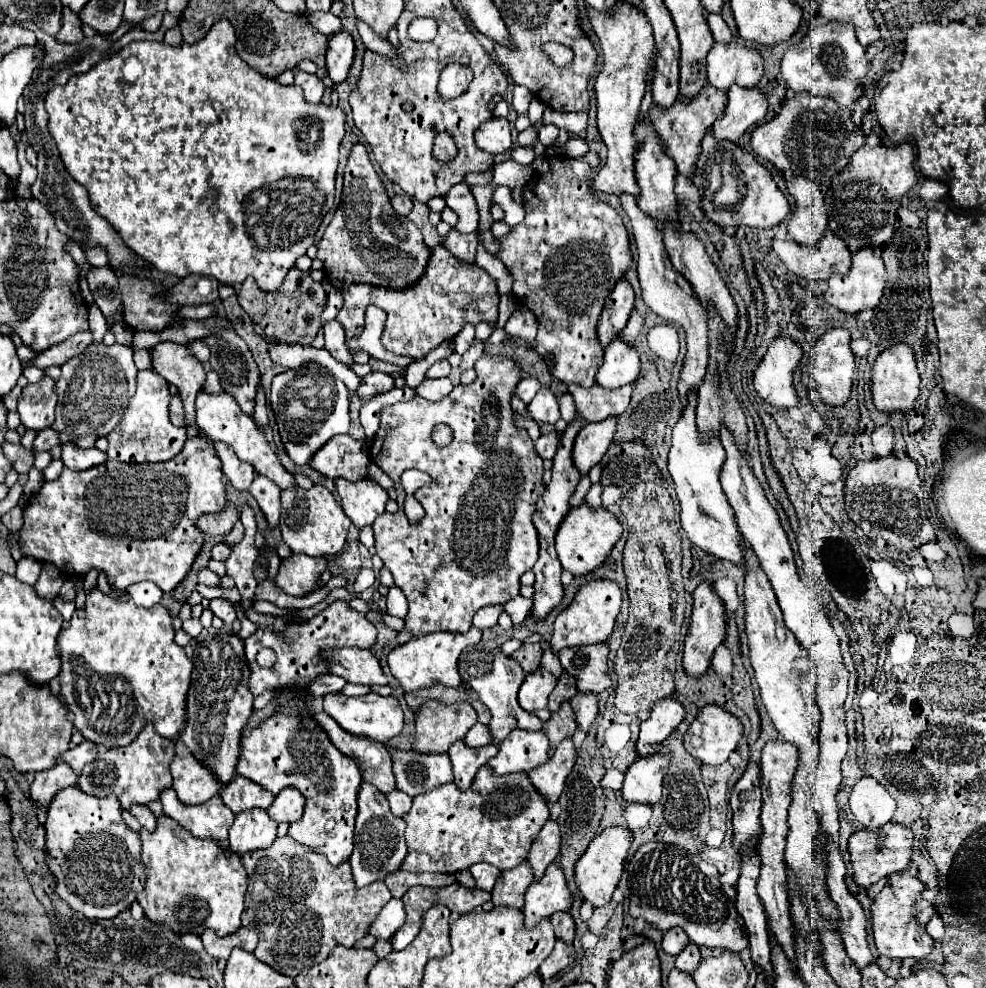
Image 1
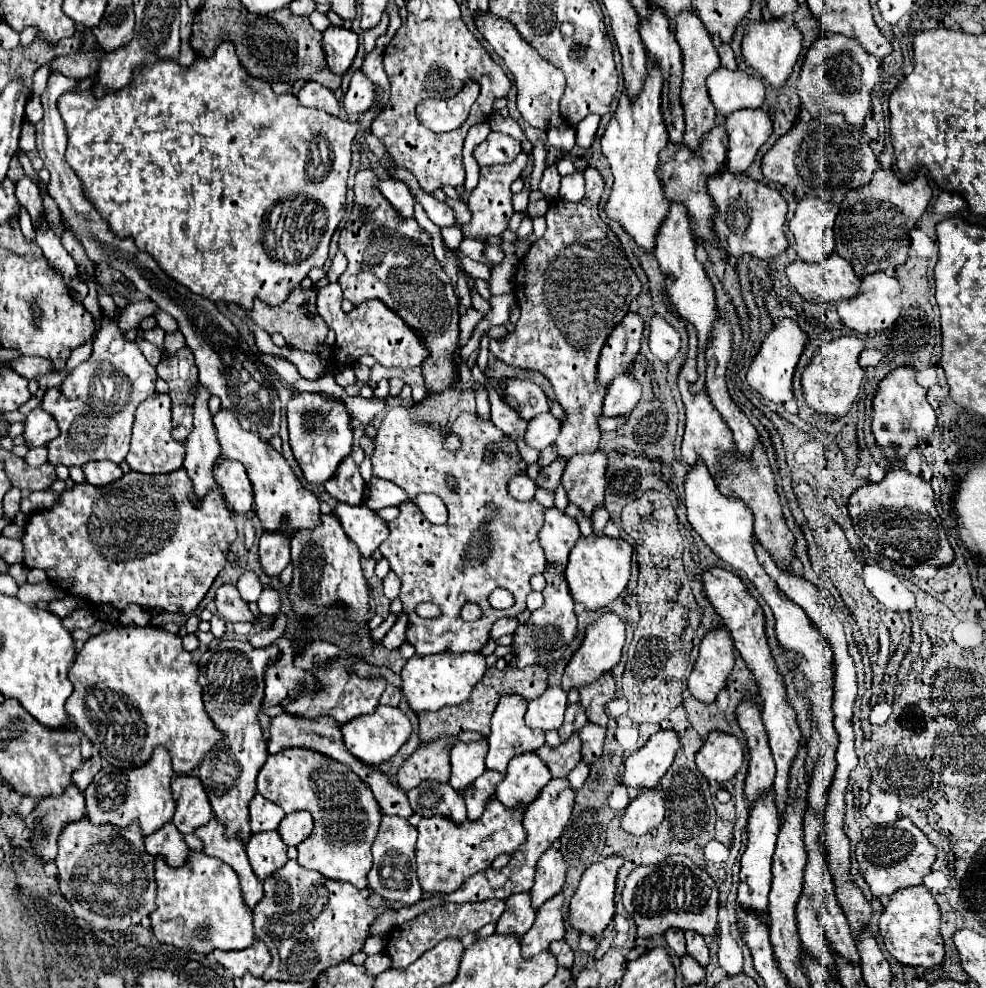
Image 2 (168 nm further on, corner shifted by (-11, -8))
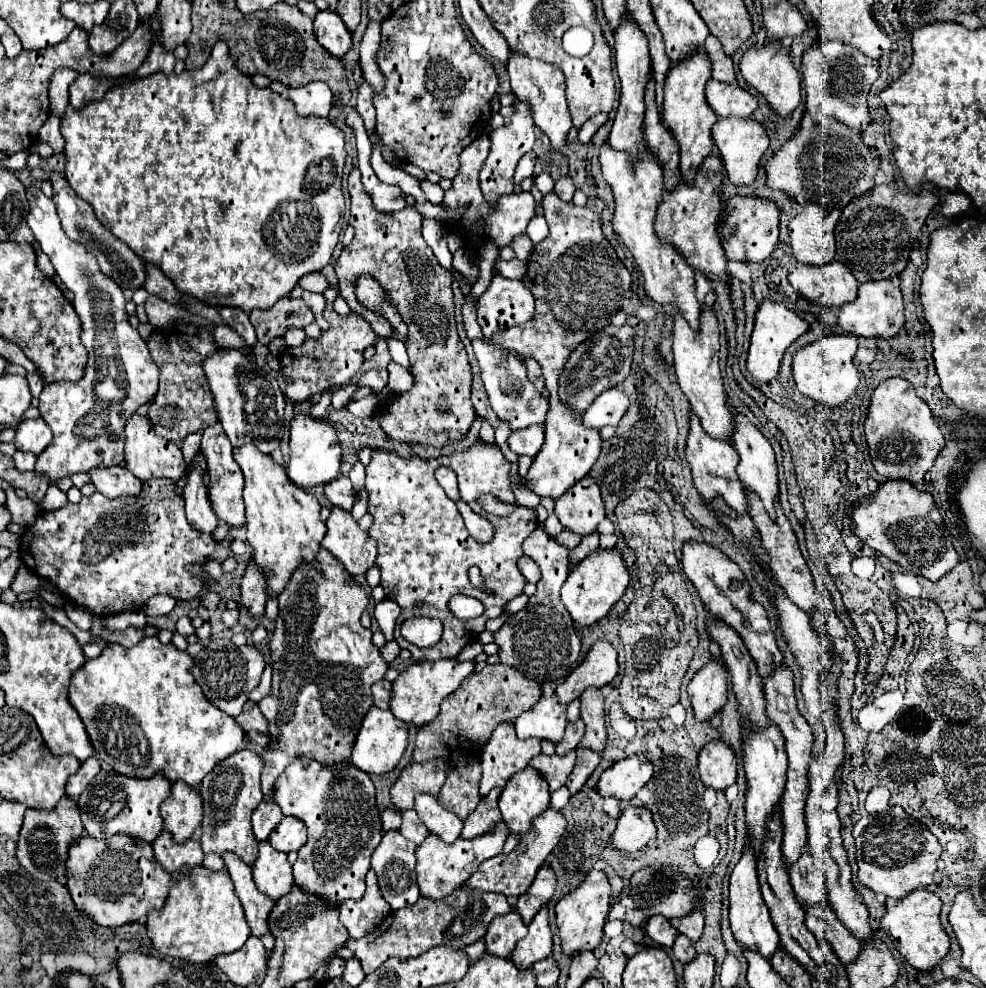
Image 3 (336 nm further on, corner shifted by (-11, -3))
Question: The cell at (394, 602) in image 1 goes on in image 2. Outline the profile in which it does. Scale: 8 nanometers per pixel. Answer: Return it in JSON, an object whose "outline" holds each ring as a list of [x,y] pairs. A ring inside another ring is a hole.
{"outline":[[[401,613],[399,619],[395,621],[395,625],[391,627],[391,631],[381,641],[385,649],[393,651],[393,649],[399,649],[403,645],[403,641],[405,641],[405,629],[407,629],[405,623],[407,623],[407,617],[405,617],[405,613]]]}

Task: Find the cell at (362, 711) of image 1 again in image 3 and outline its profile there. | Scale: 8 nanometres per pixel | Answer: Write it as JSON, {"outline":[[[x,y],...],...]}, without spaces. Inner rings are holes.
{"outline":[[[373,706],[365,714],[363,724],[357,732],[353,752],[351,752],[351,764],[355,764],[359,770],[363,770],[367,774],[385,774],[397,766],[405,748],[407,748],[407,724],[401,722],[399,718],[395,718],[395,714],[391,710],[381,710],[377,706]]]}

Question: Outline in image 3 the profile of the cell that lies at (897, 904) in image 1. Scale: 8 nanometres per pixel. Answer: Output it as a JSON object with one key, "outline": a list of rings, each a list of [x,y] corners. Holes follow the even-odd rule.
{"outline":[[[917,888],[911,894],[907,894],[903,900],[899,900],[893,908],[889,908],[887,914],[881,918],[881,926],[887,932],[887,936],[893,940],[895,948],[917,970],[933,968],[949,952],[951,942],[939,922],[939,912],[941,912],[941,900],[933,892],[925,888]]]}

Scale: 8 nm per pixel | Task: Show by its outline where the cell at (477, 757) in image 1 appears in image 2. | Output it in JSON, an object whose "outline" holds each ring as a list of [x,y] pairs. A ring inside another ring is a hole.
{"outline":[[[485,771],[479,779],[475,779],[465,793],[465,803],[467,803],[467,819],[477,821],[477,817],[483,815],[485,805],[489,799],[493,799],[497,783],[501,783],[503,775],[497,771]]]}

